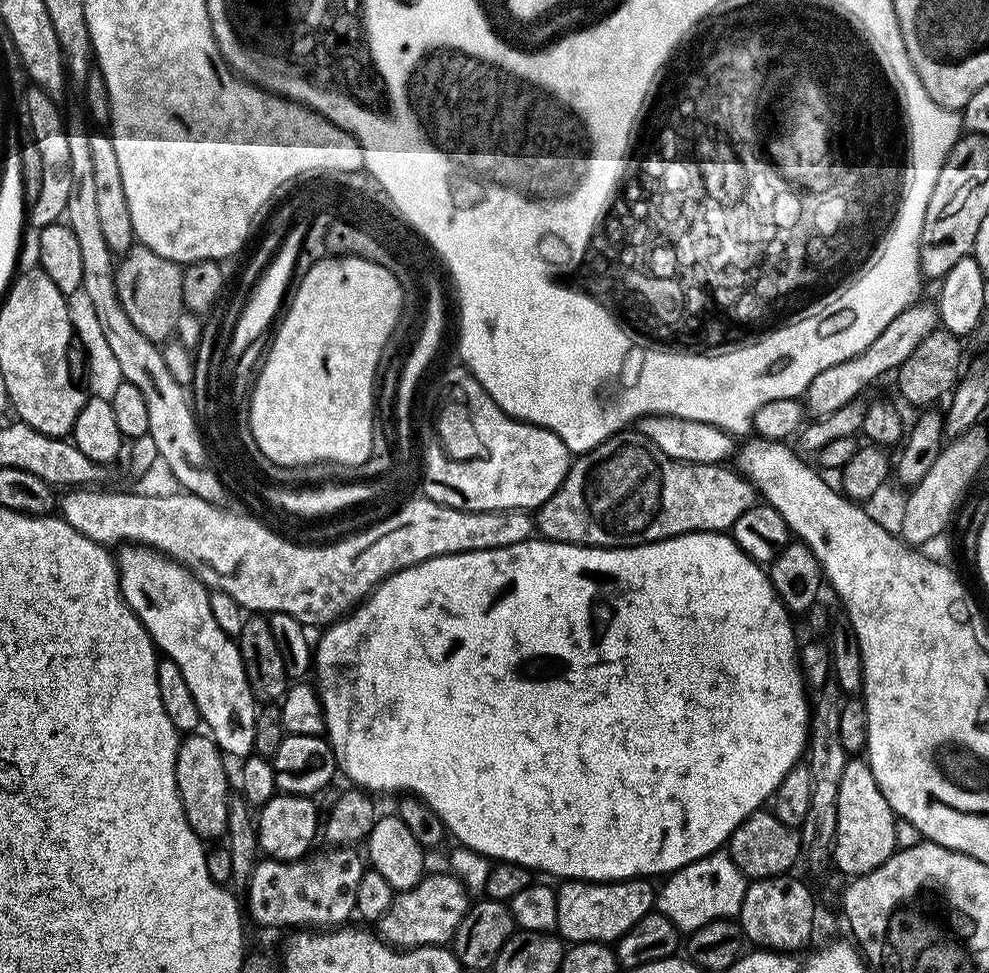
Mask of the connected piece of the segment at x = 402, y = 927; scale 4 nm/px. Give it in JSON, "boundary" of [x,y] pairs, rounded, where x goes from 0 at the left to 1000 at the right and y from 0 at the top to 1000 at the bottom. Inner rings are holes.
{"boundary":[[[452,894],[431,898],[417,913],[401,916],[394,935],[382,947],[382,958],[391,969],[407,976],[429,974],[433,970],[449,972],[461,961],[475,932],[475,918],[468,906]]]}

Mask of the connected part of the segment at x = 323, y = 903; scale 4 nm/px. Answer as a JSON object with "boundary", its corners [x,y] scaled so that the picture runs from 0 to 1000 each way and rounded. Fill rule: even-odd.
{"boundary":[[[336,869],[332,876],[321,875],[319,878],[312,878],[305,884],[272,884],[264,883],[264,888],[259,888],[255,892],[255,897],[251,900],[251,929],[249,925],[249,937],[255,940],[255,946],[259,950],[264,950],[267,954],[291,954],[298,955],[300,952],[344,952],[357,945],[360,935],[360,924],[362,923],[362,906],[366,906],[366,898],[370,895],[370,884],[367,879],[360,877],[361,873],[356,869]]]}

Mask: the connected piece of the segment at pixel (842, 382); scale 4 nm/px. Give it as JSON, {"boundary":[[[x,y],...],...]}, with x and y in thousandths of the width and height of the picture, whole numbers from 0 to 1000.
{"boundary":[[[927,310],[912,319],[912,323],[908,323],[908,327],[904,327],[904,331],[900,331],[900,335],[896,335],[896,339],[892,339],[892,343],[888,343],[888,347],[884,347],[884,351],[880,351],[876,360],[872,360],[872,364],[855,372],[847,372],[839,376],[839,380],[831,380],[831,384],[827,384],[827,388],[823,388],[817,398],[816,422],[825,430],[843,425],[843,421],[848,421],[850,417],[855,417],[861,411],[873,408],[873,403],[885,391],[892,390],[897,382],[898,385],[905,383],[906,379],[912,376],[912,372],[916,372],[916,368],[924,364],[928,351],[932,351],[936,343],[946,340],[951,332],[947,313],[942,310],[934,311]]]}

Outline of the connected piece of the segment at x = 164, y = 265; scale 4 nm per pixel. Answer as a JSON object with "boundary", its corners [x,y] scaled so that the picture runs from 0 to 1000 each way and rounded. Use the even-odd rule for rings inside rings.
{"boundary":[[[139,250],[129,259],[120,264],[115,275],[117,282],[117,301],[123,310],[123,319],[148,343],[148,347],[166,351],[178,340],[182,322],[187,320],[184,310],[185,274],[164,261],[156,261],[144,250]]]}

